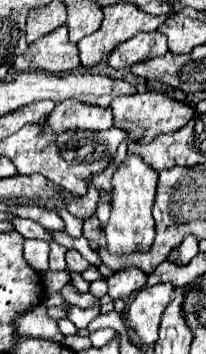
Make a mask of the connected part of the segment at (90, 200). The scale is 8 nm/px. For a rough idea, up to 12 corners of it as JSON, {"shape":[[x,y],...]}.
{"shape":[[89,185],[87,195],[65,207],[73,217],[85,221],[95,215],[97,191]]}

